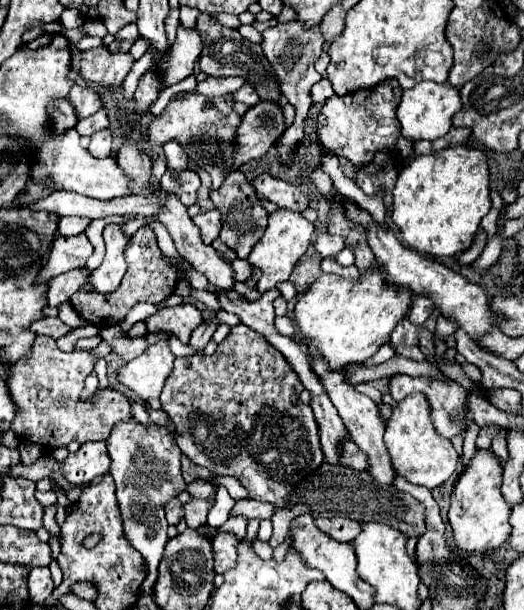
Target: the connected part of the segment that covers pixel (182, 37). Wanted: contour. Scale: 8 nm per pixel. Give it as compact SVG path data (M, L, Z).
M177 27L177 39L173 41L173 47L169 51L169 59L163 61L163 81L169 85L175 85L183 79L187 79L193 69L195 69L195 61L201 53L203 41L201 35L195 29L183 29Z

